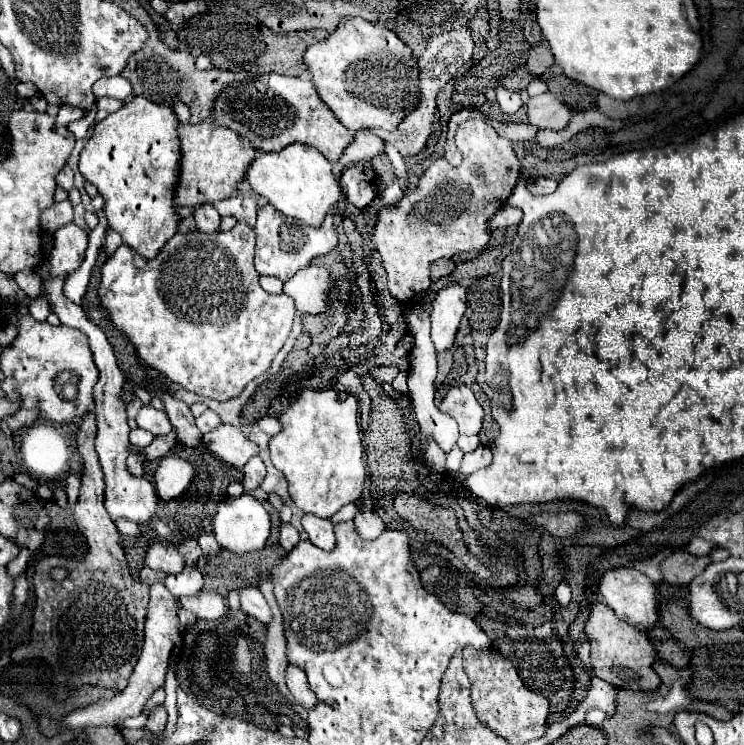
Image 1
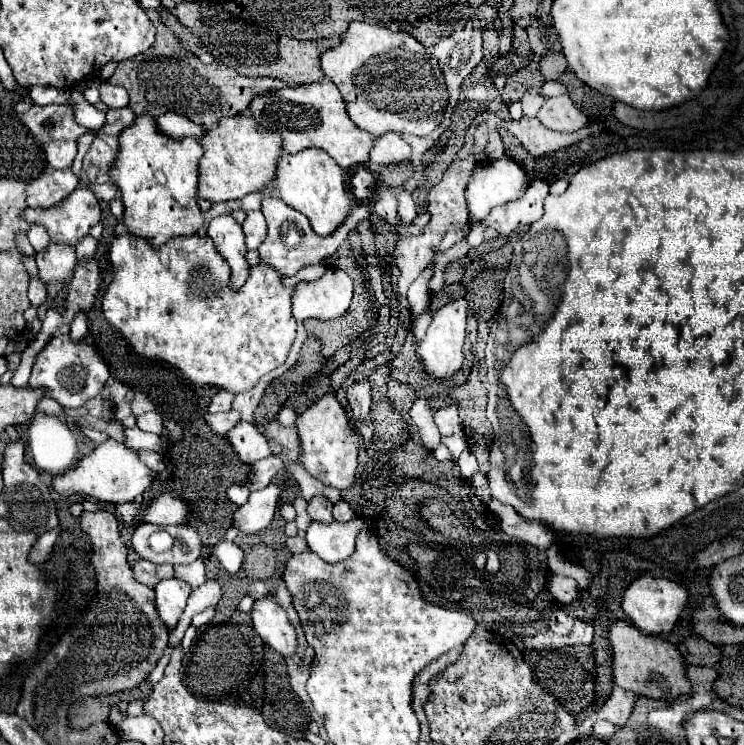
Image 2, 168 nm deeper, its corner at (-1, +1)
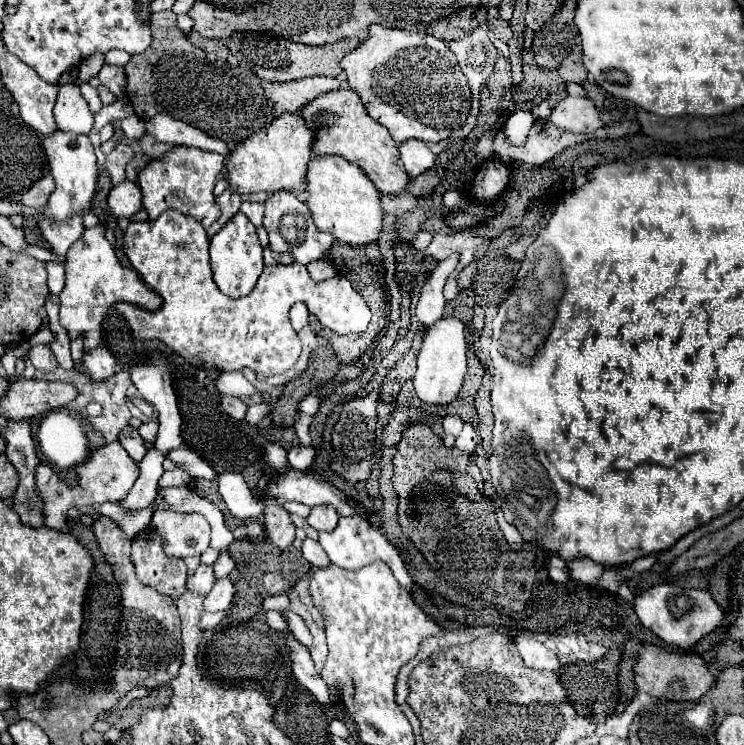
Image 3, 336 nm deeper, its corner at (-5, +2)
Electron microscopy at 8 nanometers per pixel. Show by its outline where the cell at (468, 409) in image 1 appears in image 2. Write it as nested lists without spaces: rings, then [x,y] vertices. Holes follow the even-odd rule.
[[[451,402],[449,406],[443,406],[435,412],[435,422],[441,430],[443,436],[449,436],[447,432],[461,432],[463,426],[461,426],[461,420],[459,420],[459,404],[457,402]]]

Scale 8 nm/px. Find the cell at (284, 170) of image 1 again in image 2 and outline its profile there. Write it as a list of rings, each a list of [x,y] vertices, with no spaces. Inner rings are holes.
[[[319,148],[301,150],[299,154],[287,154],[279,158],[279,174],[273,178],[275,190],[279,190],[279,196],[283,202],[305,214],[311,222],[311,228],[319,236],[331,234],[349,214],[351,196],[347,192],[347,176],[345,170],[339,168],[327,152]]]

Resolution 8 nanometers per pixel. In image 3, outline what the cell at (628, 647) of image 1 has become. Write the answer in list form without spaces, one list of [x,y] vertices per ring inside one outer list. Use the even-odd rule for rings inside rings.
[[[643,645],[635,663],[637,689],[653,697],[665,697],[669,701],[697,701],[713,687],[713,683],[715,677],[709,673],[709,667],[693,653],[677,653],[655,645]]]

